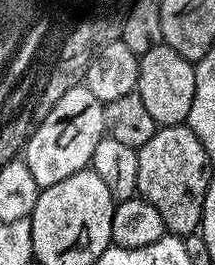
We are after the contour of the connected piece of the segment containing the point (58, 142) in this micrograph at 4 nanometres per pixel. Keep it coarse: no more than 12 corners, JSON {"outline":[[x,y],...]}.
{"outline":[[86,84],[61,95],[25,160],[40,189],[90,166],[105,135]]}

